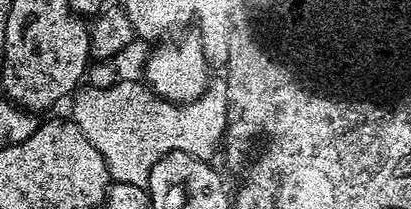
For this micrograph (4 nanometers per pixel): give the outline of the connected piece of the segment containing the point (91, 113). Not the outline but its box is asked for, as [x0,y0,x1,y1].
[68,79,228,189]

